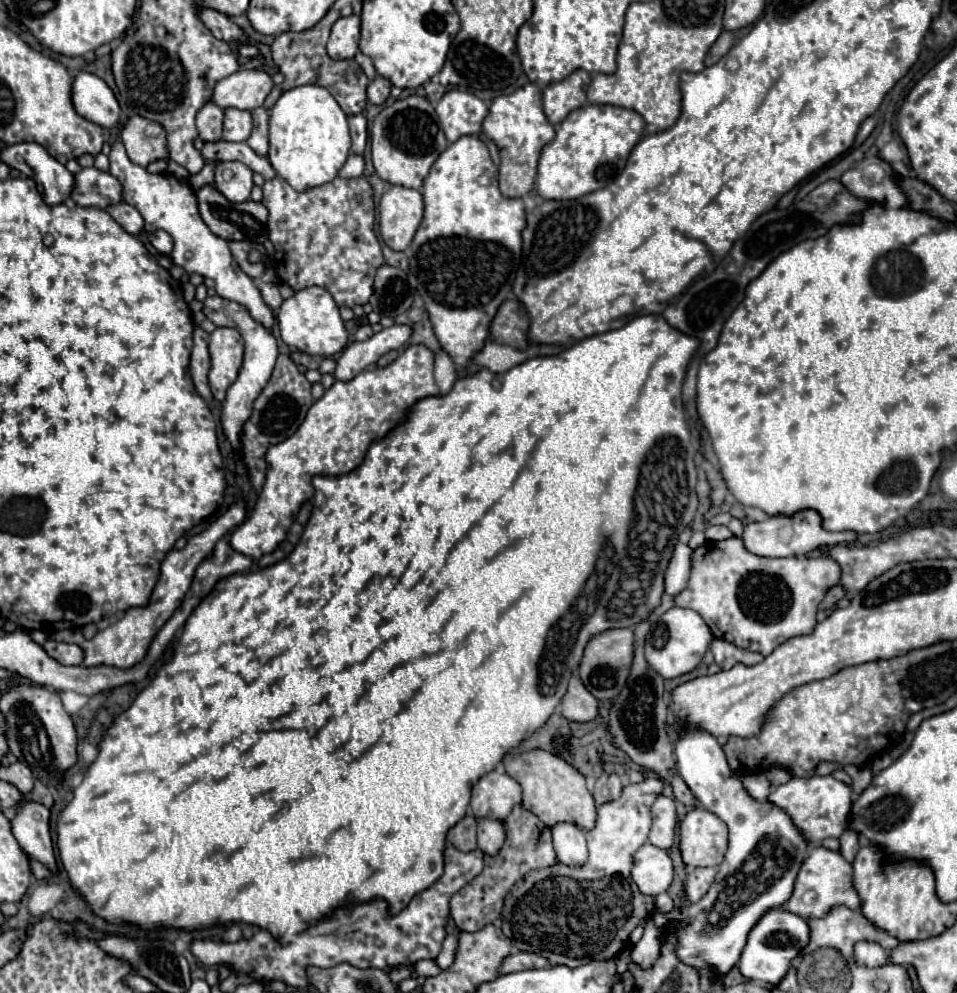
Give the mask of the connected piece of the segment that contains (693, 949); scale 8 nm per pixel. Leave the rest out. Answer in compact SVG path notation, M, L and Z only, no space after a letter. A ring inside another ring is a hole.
M696 728L682 730L674 740L674 750L678 756L678 772L694 792L696 800L728 824L730 844L718 876L702 900L686 908L676 908L668 914L654 914L654 920L660 930L666 930L666 926L676 920L682 924L678 940L680 960L692 964L694 968L726 974L740 960L746 938L758 920L768 910L782 908L792 896L798 870L808 856L810 844L780 806L768 800L754 800L746 792L740 776L730 770L724 750L714 736ZM718 902L728 908L728 918L722 918L722 926L712 926L708 914Z

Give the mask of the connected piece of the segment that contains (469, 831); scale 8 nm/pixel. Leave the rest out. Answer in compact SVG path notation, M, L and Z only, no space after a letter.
M466 814L448 830L446 840L462 852L472 852L476 848L476 818L472 814Z

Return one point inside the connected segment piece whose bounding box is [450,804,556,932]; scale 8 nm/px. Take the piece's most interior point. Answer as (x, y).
(528, 846)

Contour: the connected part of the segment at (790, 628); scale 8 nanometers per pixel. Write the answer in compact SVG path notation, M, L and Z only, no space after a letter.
M736 536L720 542L706 542L694 550L692 556L692 574L688 588L676 596L676 606L696 610L704 622L710 626L716 638L728 640L740 648L760 652L762 656L772 654L776 646L784 640L800 634L812 632L816 626L816 610L824 594L840 582L840 566L830 556L808 558L762 558L746 550L744 542Z

